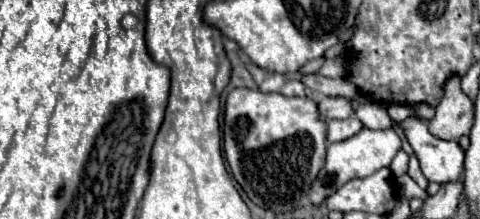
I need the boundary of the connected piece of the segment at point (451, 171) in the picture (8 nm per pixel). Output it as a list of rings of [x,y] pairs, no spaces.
[[[406,118],[400,124],[420,162],[420,170],[428,182],[458,182],[464,170],[464,152],[456,142],[440,142],[428,134],[426,122]]]

